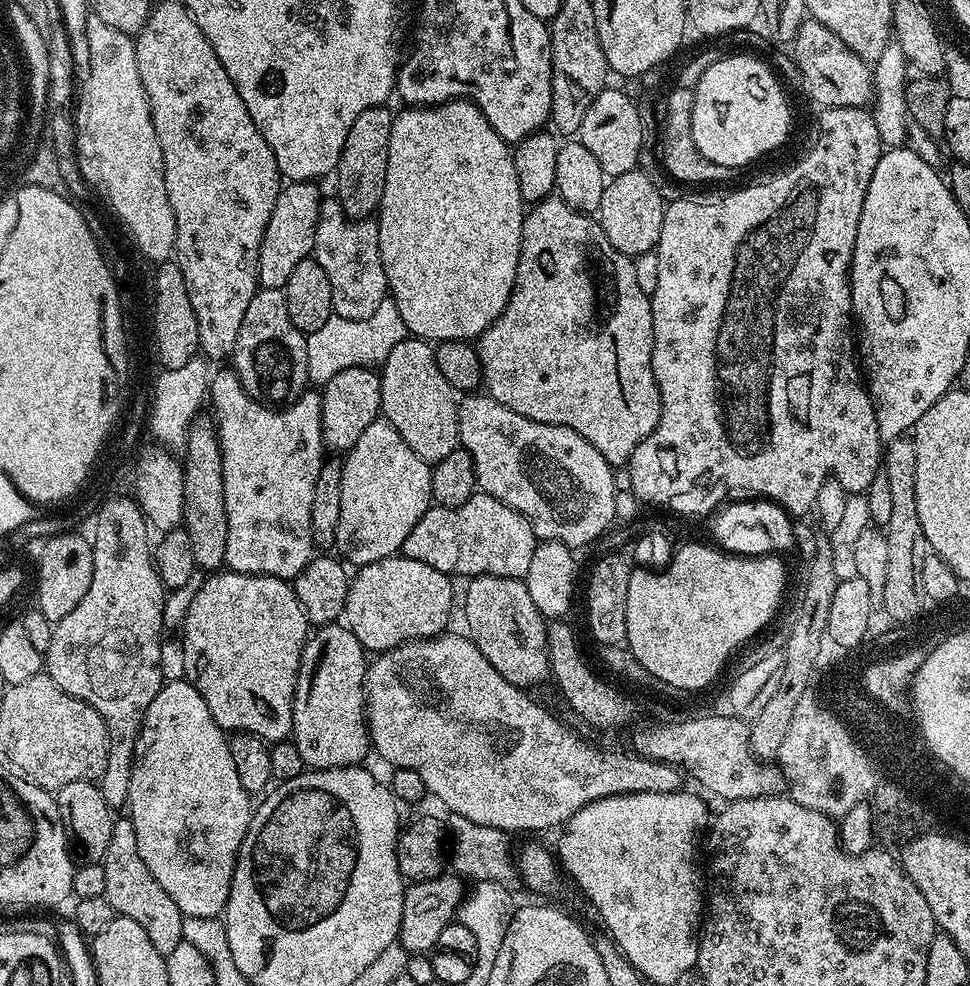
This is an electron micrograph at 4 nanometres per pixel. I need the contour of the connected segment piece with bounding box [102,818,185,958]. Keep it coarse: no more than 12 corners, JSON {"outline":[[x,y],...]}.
{"outline":[[117,819],[103,861],[104,897],[167,958],[184,943],[184,913]]}

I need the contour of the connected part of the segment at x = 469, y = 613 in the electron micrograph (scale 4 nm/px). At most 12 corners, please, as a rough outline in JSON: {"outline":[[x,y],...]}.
{"outline":[[473,576],[467,635],[511,684],[549,679],[546,617],[523,579]]}

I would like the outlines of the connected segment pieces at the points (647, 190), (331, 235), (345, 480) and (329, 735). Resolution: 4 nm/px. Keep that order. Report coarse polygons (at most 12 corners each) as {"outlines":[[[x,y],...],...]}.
{"outlines":[[[641,170],[605,183],[598,223],[622,254],[655,249],[666,200]],[[325,199],[312,251],[332,311],[365,320],[389,295],[376,233]],[[378,418],[342,460],[334,537],[371,562],[433,507],[432,468]],[[343,623],[304,641],[290,739],[309,769],[370,752],[366,649]]]}

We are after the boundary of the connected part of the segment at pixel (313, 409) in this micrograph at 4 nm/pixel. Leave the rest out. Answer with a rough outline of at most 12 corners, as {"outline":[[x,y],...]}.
{"outline":[[211,377],[224,564],[291,581],[314,558],[320,398],[257,404]]}

